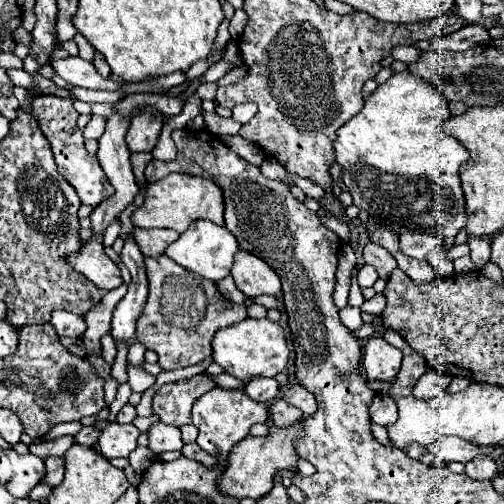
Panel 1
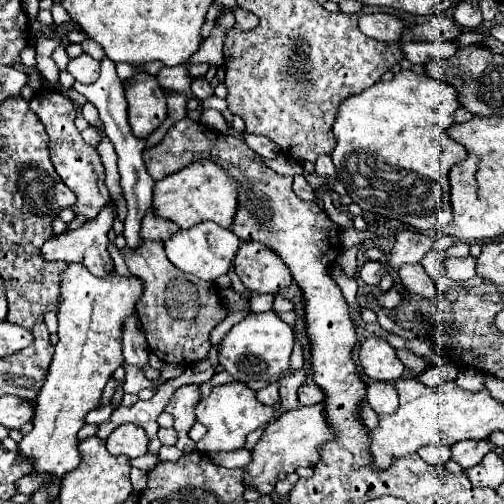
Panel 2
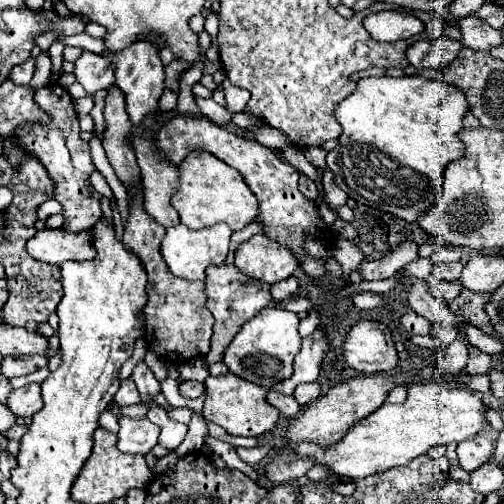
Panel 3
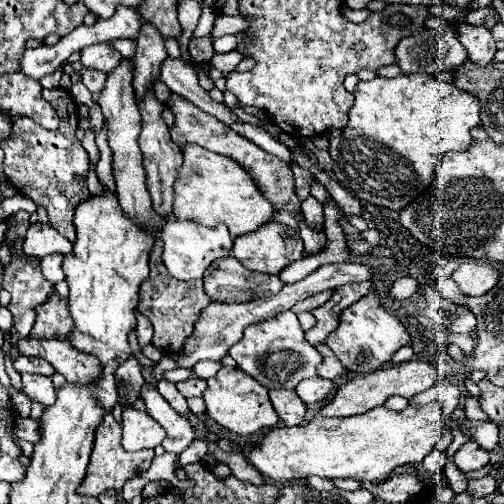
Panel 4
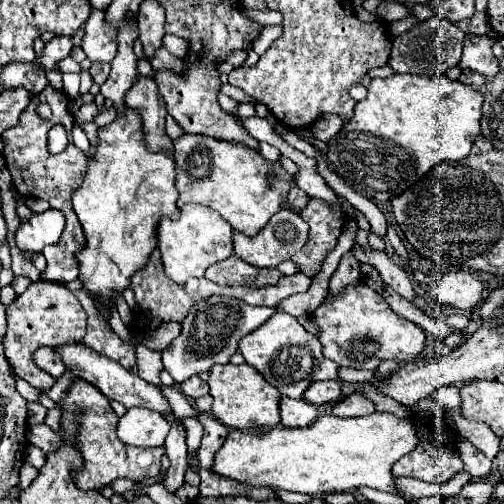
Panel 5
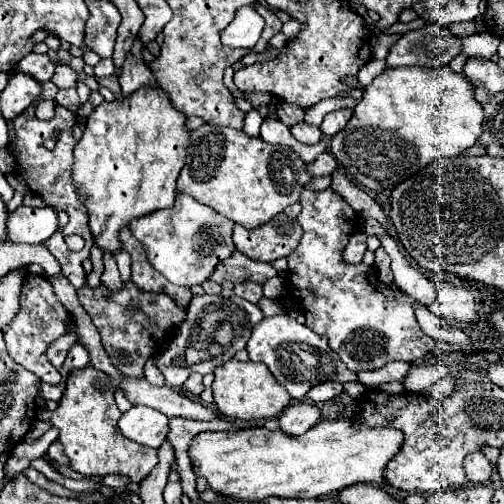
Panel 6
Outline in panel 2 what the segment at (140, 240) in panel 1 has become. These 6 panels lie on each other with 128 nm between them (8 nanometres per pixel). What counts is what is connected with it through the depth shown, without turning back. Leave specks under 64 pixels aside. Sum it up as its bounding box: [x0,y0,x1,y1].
[140,210,180,242]

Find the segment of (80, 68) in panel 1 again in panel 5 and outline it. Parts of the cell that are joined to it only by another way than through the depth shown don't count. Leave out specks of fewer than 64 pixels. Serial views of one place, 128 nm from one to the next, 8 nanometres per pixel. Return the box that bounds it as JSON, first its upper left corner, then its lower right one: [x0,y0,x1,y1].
[82,10,118,62]

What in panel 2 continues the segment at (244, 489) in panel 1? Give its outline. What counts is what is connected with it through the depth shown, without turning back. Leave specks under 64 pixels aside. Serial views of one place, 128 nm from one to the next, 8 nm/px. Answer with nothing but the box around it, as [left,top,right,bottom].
[242,404,334,494]

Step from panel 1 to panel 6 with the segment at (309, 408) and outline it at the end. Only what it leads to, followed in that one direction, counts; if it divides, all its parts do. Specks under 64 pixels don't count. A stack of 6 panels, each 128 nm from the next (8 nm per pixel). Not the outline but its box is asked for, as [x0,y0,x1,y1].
[308,382,342,402]

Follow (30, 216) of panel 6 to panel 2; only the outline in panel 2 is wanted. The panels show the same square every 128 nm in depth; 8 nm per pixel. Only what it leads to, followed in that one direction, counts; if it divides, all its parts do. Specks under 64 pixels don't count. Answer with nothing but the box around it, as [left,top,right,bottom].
[40,202,116,276]

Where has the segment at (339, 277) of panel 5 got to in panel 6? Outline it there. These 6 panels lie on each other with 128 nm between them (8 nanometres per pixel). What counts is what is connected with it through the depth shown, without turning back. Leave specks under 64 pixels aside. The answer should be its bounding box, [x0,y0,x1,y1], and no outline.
[344,232,366,264]

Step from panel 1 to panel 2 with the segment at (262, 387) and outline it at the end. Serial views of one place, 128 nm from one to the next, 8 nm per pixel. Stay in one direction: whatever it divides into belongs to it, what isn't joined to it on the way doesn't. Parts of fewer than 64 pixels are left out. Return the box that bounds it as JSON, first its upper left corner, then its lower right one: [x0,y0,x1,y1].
[256,384,280,408]

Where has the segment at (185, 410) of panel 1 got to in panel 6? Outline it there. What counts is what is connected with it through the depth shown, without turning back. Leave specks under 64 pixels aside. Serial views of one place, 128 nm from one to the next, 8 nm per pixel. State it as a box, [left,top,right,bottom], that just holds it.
[184,374,204,396]

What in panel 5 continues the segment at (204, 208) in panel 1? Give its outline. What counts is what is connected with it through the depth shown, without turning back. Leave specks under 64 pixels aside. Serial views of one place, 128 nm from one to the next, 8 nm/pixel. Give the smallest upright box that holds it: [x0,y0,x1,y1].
[174,134,292,236]

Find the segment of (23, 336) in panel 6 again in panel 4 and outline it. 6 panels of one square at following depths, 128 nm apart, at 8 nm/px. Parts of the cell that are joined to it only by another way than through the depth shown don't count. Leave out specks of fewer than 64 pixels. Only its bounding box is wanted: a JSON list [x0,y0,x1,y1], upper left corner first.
[22,294,72,406]

